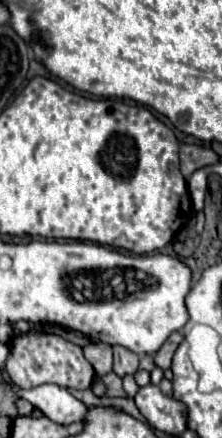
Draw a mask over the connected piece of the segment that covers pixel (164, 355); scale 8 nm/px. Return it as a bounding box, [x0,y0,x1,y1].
[155,331,183,369]

